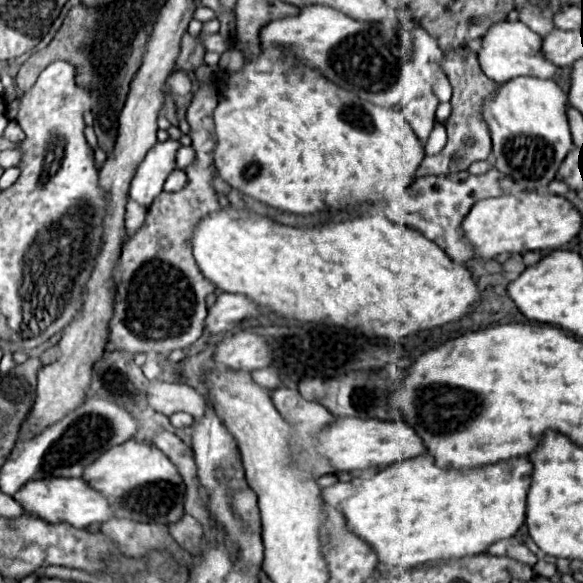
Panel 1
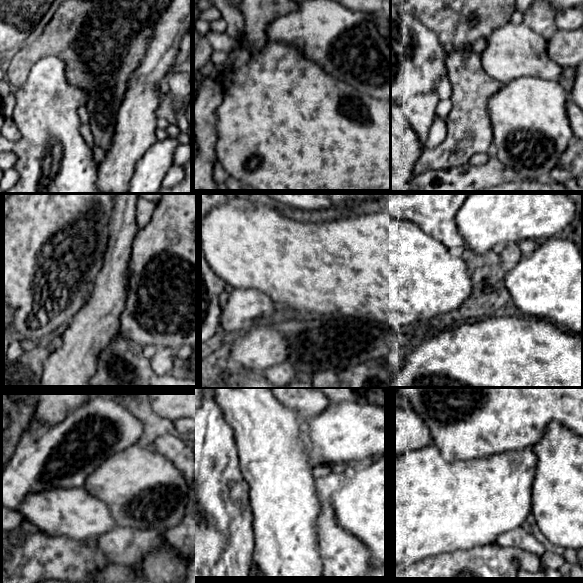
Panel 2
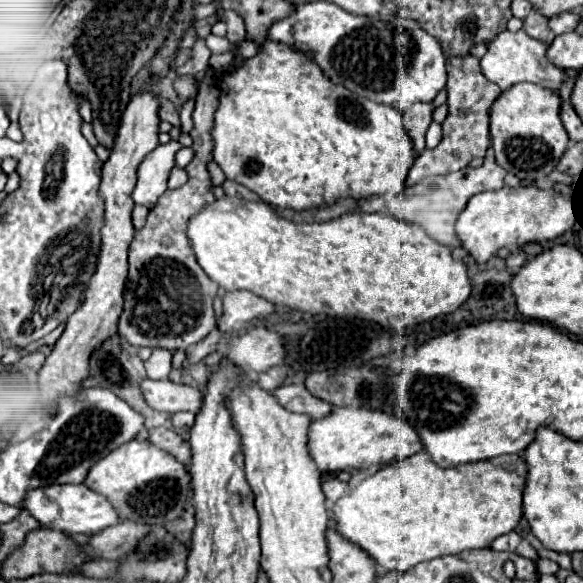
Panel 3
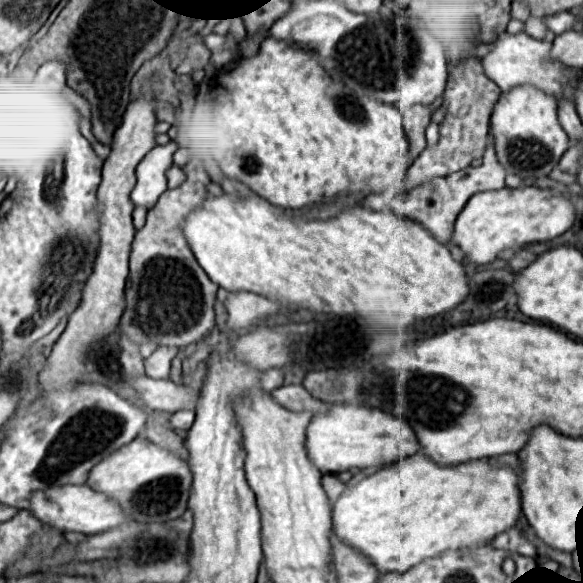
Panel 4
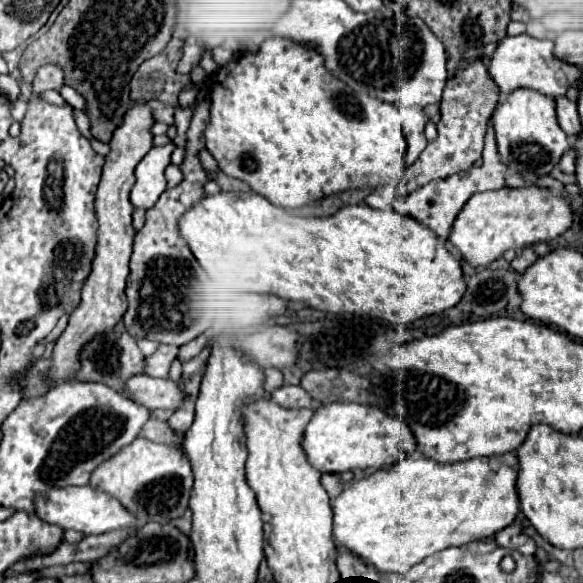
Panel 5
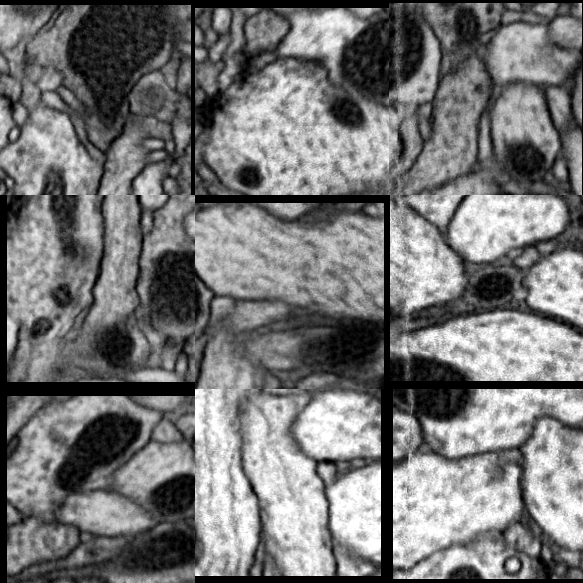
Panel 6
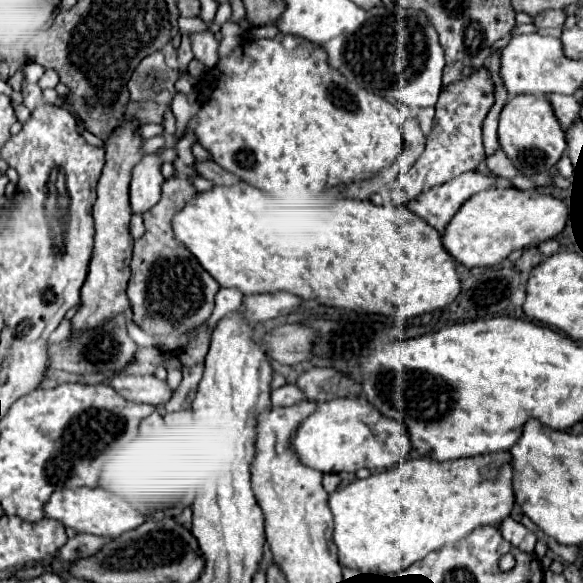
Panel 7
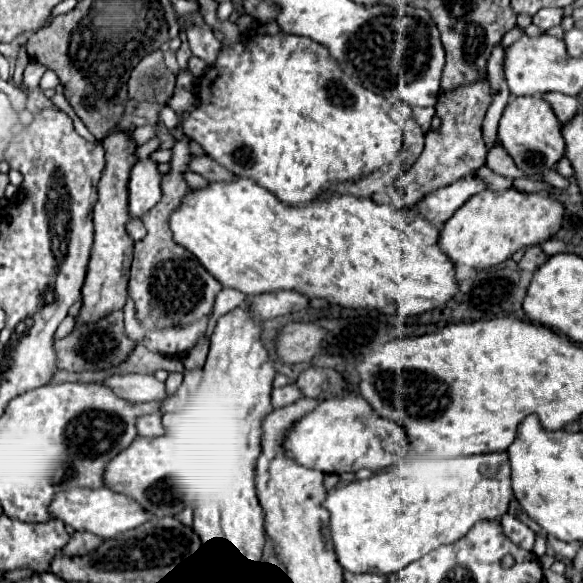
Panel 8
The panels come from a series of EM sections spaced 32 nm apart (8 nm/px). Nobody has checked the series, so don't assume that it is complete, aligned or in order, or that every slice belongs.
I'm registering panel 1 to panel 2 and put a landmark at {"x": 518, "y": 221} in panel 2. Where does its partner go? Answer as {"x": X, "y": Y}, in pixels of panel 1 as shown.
{"x": 523, "y": 233}

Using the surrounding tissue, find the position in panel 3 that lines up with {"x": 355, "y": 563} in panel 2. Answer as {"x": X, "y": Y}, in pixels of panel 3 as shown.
{"x": 361, "y": 571}

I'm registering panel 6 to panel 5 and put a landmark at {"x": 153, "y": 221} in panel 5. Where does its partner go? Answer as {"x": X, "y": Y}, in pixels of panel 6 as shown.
{"x": 162, "y": 220}

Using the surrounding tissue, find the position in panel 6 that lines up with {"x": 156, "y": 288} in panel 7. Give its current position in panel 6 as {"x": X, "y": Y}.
{"x": 164, "y": 284}

